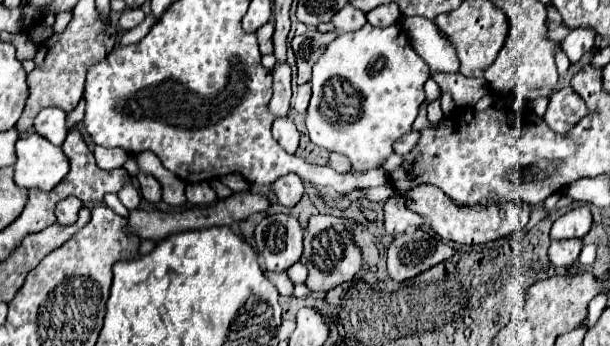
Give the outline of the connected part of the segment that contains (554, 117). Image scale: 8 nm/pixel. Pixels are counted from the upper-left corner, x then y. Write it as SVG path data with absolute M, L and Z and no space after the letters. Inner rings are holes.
M563 87L549 97L549 107L543 119L553 131L567 133L585 115L587 107L581 101L581 97L571 87Z

